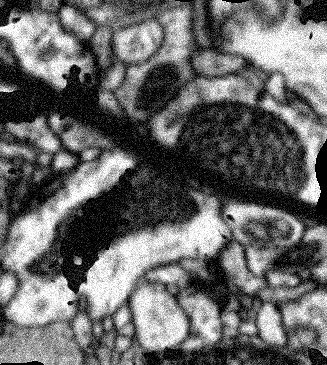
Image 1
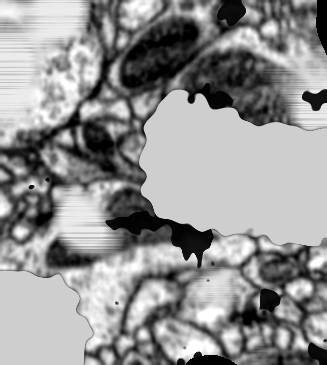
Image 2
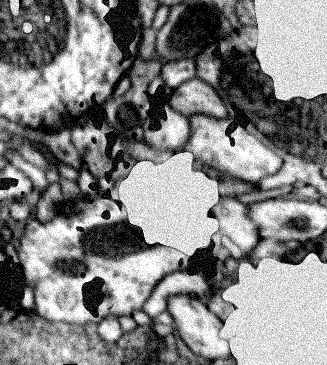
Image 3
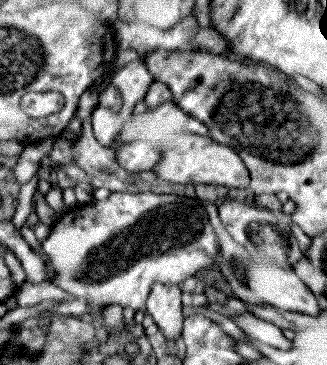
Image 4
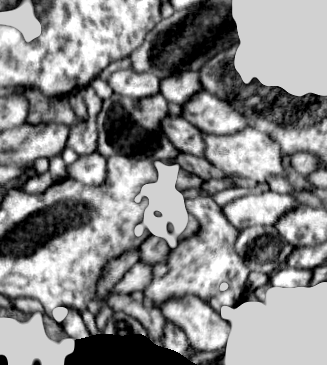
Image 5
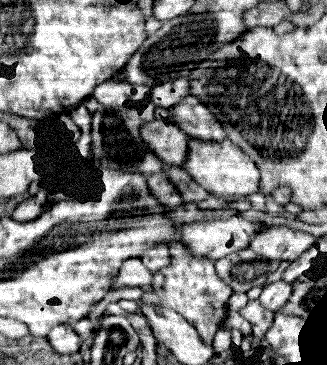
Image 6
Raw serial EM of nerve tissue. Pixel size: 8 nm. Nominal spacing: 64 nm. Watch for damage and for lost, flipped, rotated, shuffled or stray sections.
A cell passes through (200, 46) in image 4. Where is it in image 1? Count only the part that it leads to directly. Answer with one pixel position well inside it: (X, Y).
(209, 61)

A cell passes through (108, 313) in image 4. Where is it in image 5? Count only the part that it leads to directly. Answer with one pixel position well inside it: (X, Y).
(71, 320)

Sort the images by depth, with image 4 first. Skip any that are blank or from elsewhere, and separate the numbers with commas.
4, 1, 3, 2, 6, 5

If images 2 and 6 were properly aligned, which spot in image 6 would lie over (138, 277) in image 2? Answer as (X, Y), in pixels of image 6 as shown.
(125, 264)

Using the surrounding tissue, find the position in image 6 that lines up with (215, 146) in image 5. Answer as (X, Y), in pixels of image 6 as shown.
(203, 157)

